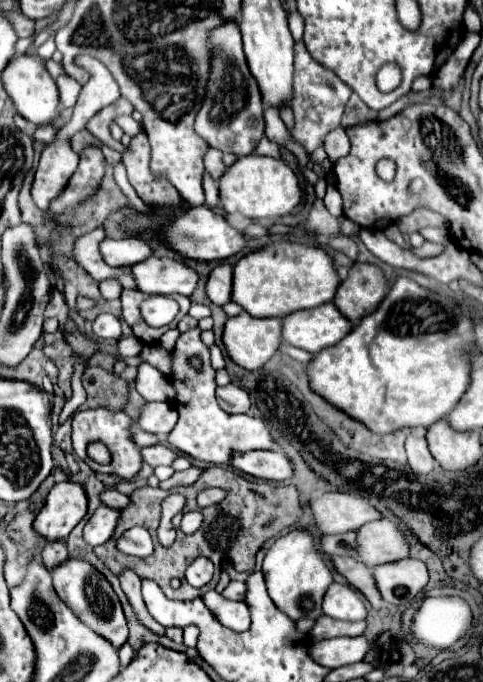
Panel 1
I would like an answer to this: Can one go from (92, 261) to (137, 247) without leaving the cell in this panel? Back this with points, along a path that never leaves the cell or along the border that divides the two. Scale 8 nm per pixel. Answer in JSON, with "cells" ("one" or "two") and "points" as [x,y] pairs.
{"cells":"two","points":[[105,237],[105,240],[102,240],[101,245],[99,245],[104,262],[111,267],[126,268]]}

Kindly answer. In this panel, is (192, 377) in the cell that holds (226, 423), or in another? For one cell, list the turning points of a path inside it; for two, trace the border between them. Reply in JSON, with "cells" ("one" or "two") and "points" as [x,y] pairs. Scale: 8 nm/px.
{"cells":"one","points":[[202,412],[198,394]]}

